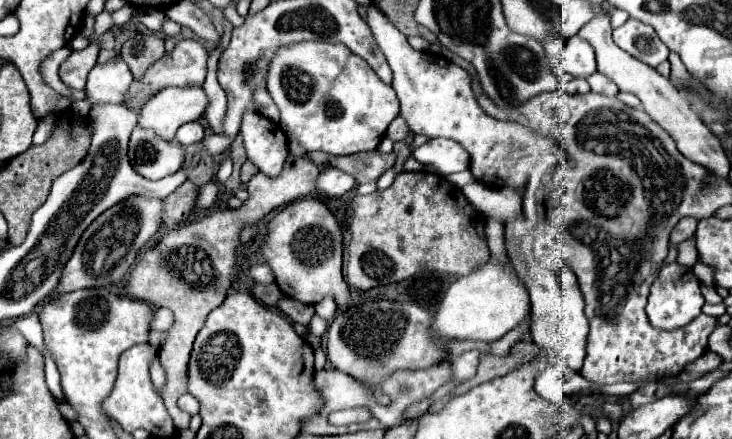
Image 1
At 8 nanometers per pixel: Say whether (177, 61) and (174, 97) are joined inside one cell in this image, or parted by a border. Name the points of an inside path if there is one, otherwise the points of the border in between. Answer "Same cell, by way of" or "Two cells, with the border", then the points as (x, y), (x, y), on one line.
Two cells, with the border (138, 112), (149, 99), (152, 99), (164, 88), (185, 85), (203, 86)

